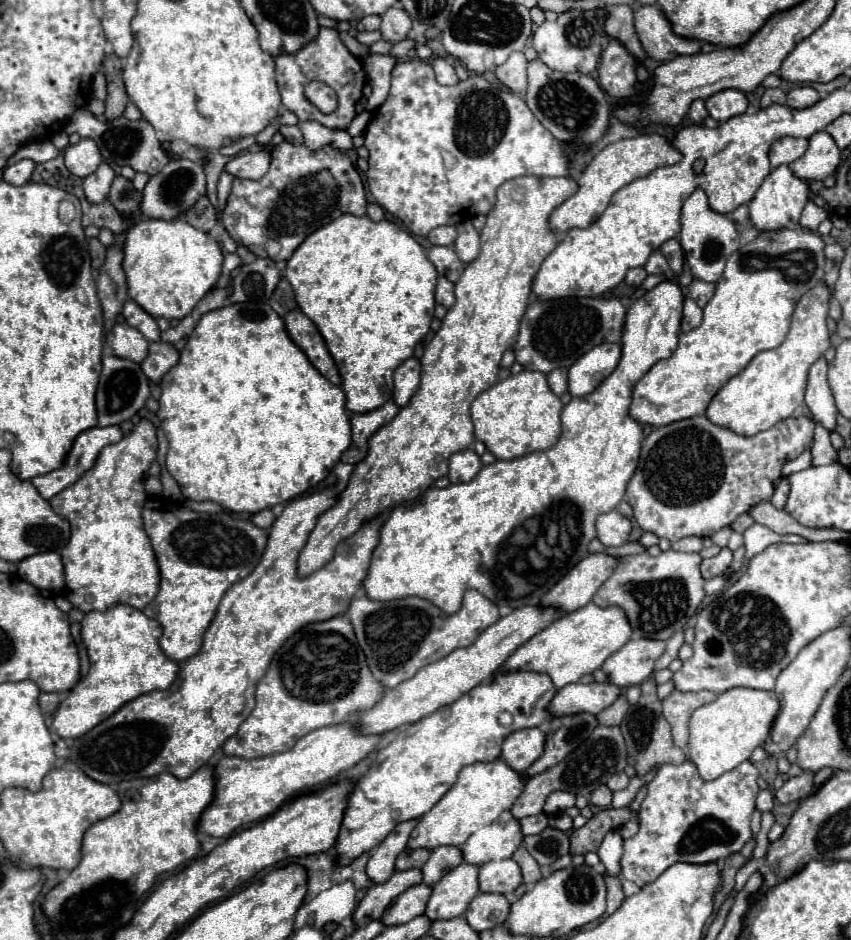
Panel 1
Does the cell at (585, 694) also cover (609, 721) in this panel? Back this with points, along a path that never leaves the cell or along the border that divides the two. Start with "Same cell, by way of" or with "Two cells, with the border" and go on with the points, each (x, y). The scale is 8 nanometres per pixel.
Two cells, with the border (596, 716), (600, 711), (612, 705), (623, 690)

